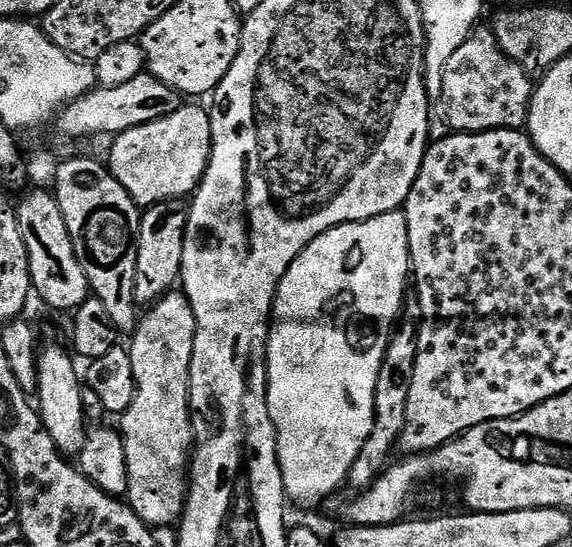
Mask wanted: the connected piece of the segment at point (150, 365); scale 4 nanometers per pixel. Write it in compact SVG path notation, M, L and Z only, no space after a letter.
M172 289L150 304L130 336L135 396L121 417L127 462L126 502L152 529L178 524L189 490L189 460L193 454L191 429L191 358L197 321L193 305L182 290Z

